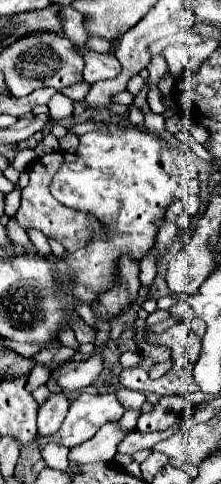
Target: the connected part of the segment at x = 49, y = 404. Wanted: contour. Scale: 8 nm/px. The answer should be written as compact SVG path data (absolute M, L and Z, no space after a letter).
M51 392L51 396L39 406L37 430L41 436L49 436L59 430L65 414L69 410L69 398L65 392Z

